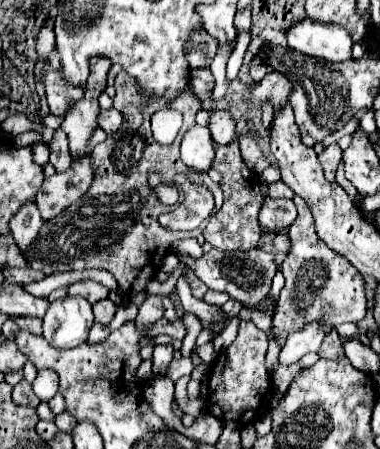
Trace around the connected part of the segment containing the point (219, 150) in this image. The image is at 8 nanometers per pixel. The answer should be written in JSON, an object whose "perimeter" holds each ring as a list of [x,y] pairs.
{"perimeter":[[[231,142],[227,146],[217,146],[215,144],[215,160],[213,160],[213,168],[219,170],[223,174],[221,180],[221,190],[225,194],[225,202],[221,206],[221,210],[211,216],[203,236],[205,242],[209,242],[213,248],[223,252],[242,251],[246,252],[246,248],[251,248],[251,244],[255,242],[255,238],[259,236],[259,224],[257,224],[257,212],[263,204],[263,196],[259,192],[259,180],[257,174],[253,170],[249,170],[245,166],[245,162],[241,160],[239,154],[239,144]]]}

